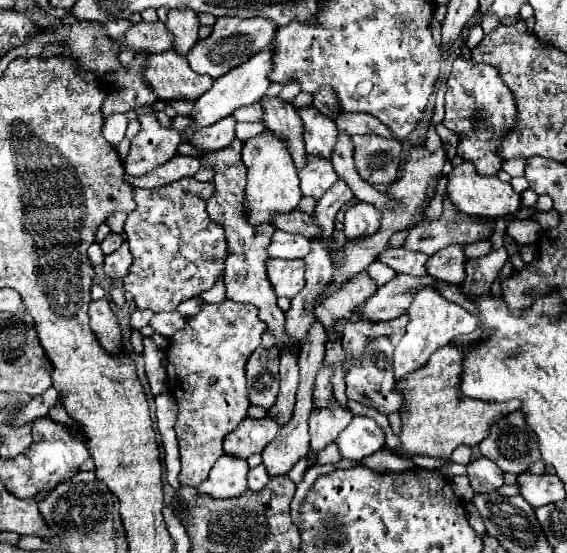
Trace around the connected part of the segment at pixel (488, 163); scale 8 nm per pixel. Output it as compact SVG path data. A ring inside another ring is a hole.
M455 59L447 79L443 125L459 135L457 155L473 163L481 175L495 175L501 169L503 161L497 157L495 149L507 129L515 125L515 113L513 95L491 65Z

